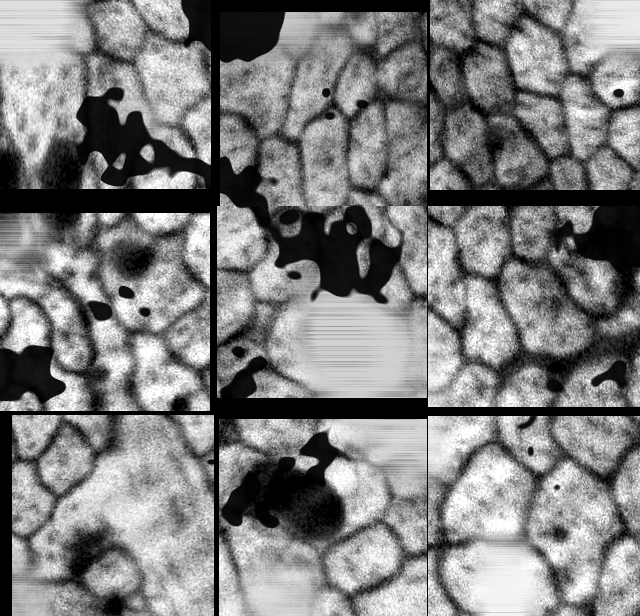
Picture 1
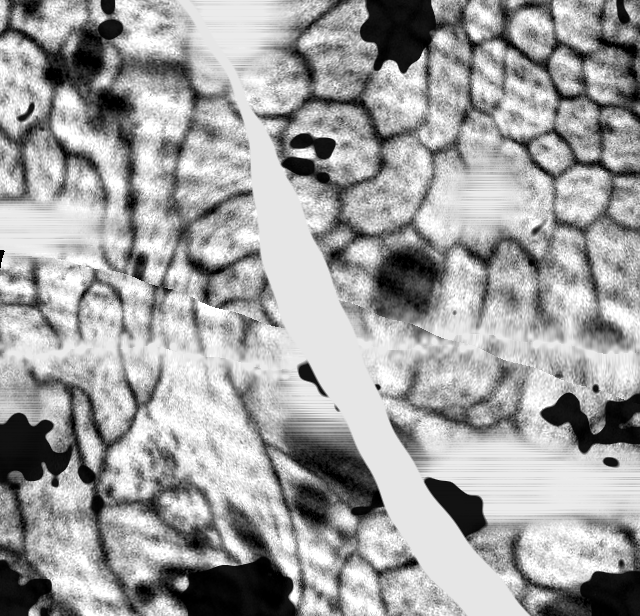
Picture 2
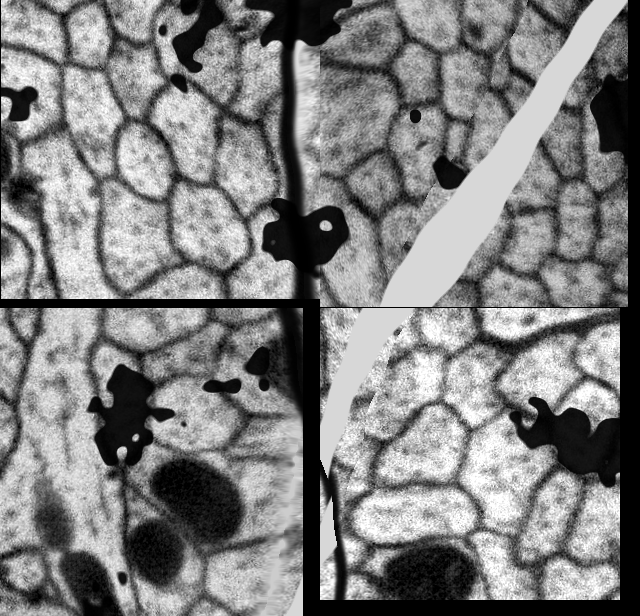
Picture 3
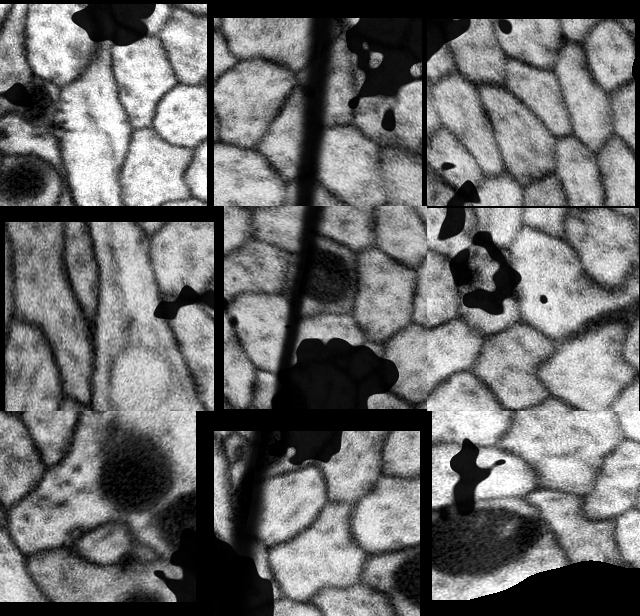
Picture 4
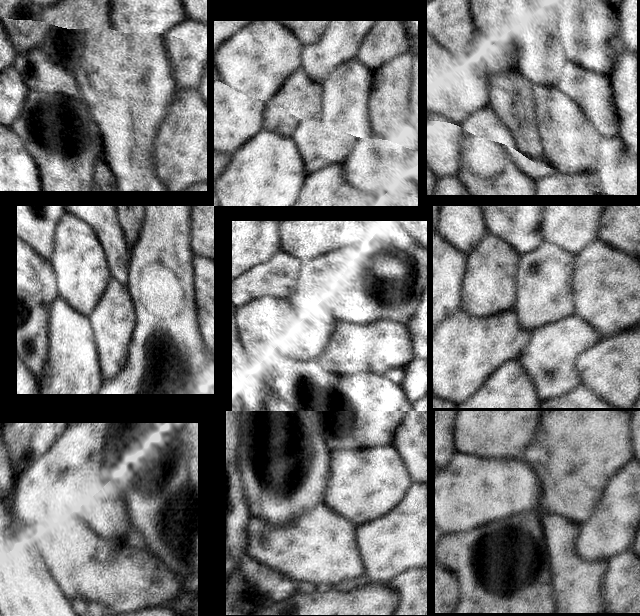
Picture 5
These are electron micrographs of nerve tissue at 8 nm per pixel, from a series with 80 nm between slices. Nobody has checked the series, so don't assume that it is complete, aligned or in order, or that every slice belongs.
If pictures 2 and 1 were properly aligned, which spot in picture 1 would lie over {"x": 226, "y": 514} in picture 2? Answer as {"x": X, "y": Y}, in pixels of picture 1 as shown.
{"x": 159, "y": 579}

